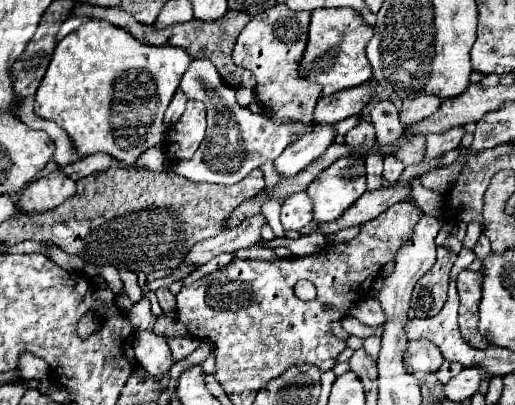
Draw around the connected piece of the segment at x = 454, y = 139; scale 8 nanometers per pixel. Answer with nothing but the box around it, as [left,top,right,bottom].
[424,127,464,161]

